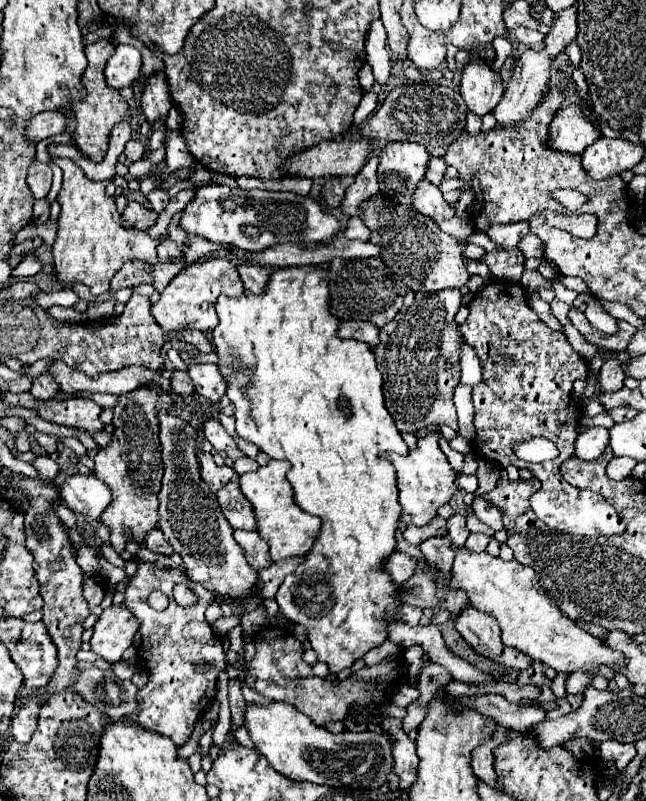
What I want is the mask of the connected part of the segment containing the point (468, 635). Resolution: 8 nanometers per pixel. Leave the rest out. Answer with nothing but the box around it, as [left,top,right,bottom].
[455,604,531,670]

